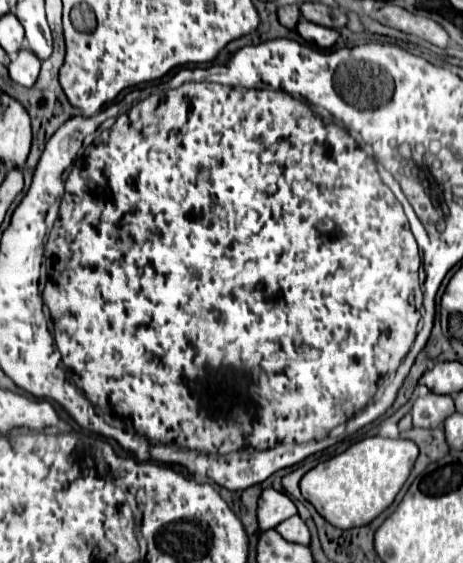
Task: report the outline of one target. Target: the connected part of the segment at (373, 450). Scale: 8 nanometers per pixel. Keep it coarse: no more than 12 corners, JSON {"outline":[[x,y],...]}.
{"outline":[[367,437],[319,463],[301,495],[333,527],[371,523],[417,459]]}

